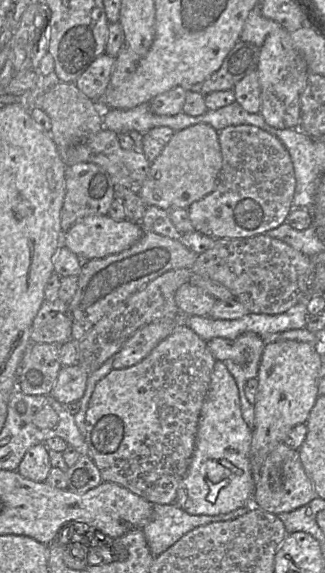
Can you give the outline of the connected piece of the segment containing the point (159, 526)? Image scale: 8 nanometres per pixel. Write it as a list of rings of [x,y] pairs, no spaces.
[[[176,503],[153,504],[153,516],[142,530],[152,555],[157,557],[191,530],[212,522],[233,520],[252,508],[253,504],[249,503],[225,514],[193,515]]]

